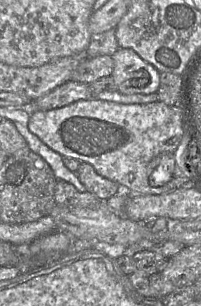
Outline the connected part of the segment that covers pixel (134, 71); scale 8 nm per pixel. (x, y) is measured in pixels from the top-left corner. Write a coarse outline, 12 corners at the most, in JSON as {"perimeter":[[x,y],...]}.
{"perimeter":[[133,49],[112,56],[122,94],[157,93],[160,72]]}

